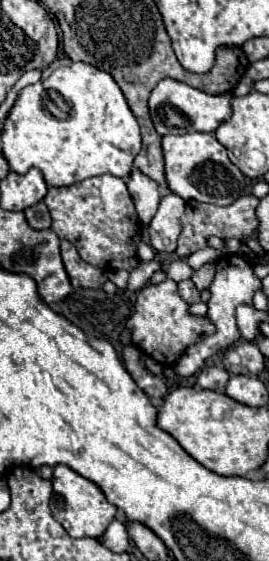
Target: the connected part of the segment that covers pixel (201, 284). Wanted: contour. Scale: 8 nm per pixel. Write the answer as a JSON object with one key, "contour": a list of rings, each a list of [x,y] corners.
{"contour":[[[216,261],[206,263],[206,265],[202,265],[200,269],[194,271],[192,281],[194,281],[194,285],[196,285],[200,291],[206,289],[206,287],[210,287],[210,283],[212,283],[212,279],[214,279],[214,267],[216,267]]]}

